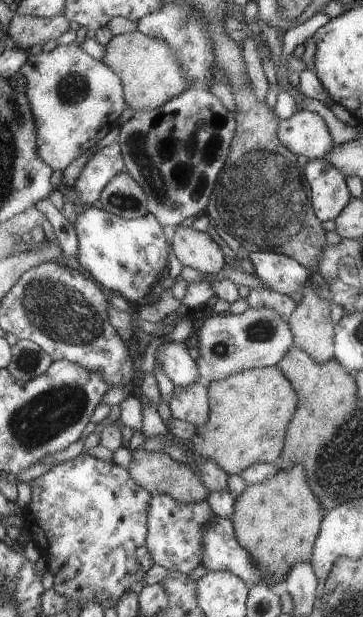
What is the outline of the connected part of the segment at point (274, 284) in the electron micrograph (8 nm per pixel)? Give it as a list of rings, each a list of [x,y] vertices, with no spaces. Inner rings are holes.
[[[254,251],[250,252],[248,257],[255,270],[253,275],[258,277],[266,286],[265,289],[269,289],[269,291],[275,291],[285,295],[295,295],[295,292],[301,291],[310,281],[307,269],[301,263],[295,261],[294,258],[287,255],[279,254],[275,251]]]

